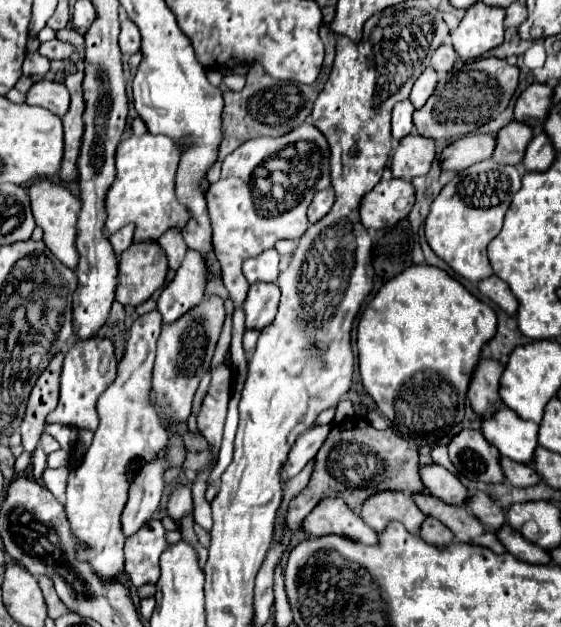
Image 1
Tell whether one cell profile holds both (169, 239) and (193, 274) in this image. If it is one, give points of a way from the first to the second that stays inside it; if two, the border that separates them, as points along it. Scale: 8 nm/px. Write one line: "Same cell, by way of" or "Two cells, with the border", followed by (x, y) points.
Two cells, with the border (173, 273), (181, 267), (181, 264), (183, 263), (185, 256), (187, 255), (188, 249)

